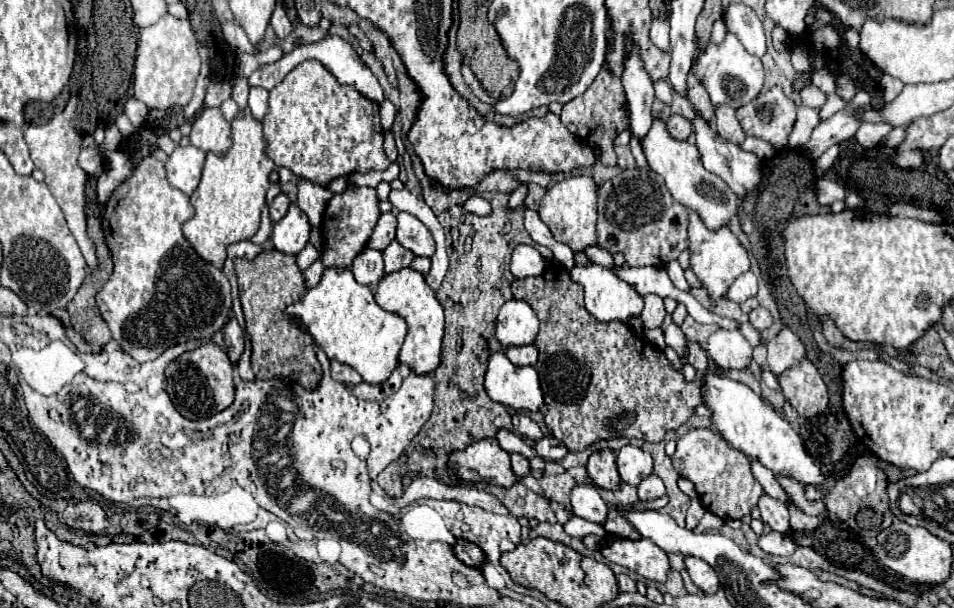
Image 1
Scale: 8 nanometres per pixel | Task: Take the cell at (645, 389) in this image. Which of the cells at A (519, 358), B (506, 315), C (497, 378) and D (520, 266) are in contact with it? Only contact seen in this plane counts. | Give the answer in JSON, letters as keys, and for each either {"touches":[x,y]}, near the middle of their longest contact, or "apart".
{"A":{"touches":[538,352]},"B":{"touches":[534,311]},"C":{"touches":[540,387]},"D":{"touches":[533,275]}}

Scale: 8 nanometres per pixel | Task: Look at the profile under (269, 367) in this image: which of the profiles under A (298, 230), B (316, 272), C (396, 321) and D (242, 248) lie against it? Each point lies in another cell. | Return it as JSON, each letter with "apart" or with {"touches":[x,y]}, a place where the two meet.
{"A":{"touches":[281,252]},"B":{"touches":[304,280]},"C":{"touches":[298,319]},"D":{"touches":[252,258]}}

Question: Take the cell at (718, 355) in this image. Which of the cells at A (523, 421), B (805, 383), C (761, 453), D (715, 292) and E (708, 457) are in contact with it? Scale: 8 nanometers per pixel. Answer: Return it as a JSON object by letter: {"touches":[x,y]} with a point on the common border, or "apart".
{"A":"apart","B":"apart","C":{"touches":[714,364]},"D":"apart","E":"apart"}

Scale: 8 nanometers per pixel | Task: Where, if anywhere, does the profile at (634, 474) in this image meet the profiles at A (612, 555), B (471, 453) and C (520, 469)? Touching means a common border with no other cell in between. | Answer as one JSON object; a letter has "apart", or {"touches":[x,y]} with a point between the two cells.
{"A":"apart","B":"apart","C":"apart"}

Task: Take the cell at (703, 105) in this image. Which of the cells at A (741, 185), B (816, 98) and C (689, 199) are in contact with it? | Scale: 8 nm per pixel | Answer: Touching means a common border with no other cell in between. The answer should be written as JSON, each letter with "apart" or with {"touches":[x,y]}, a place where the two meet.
{"A":{"touches":[701,118]},"B":"apart","C":"apart"}

